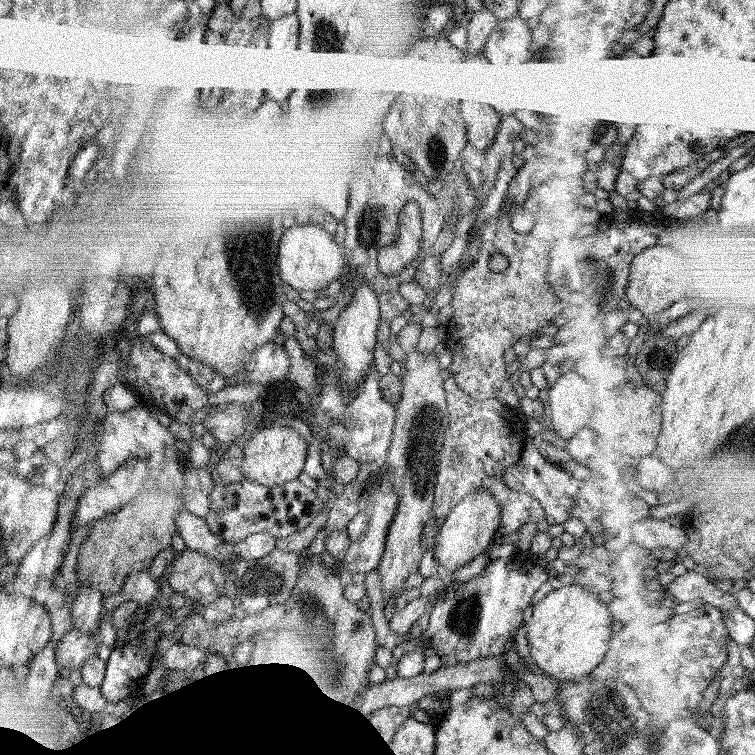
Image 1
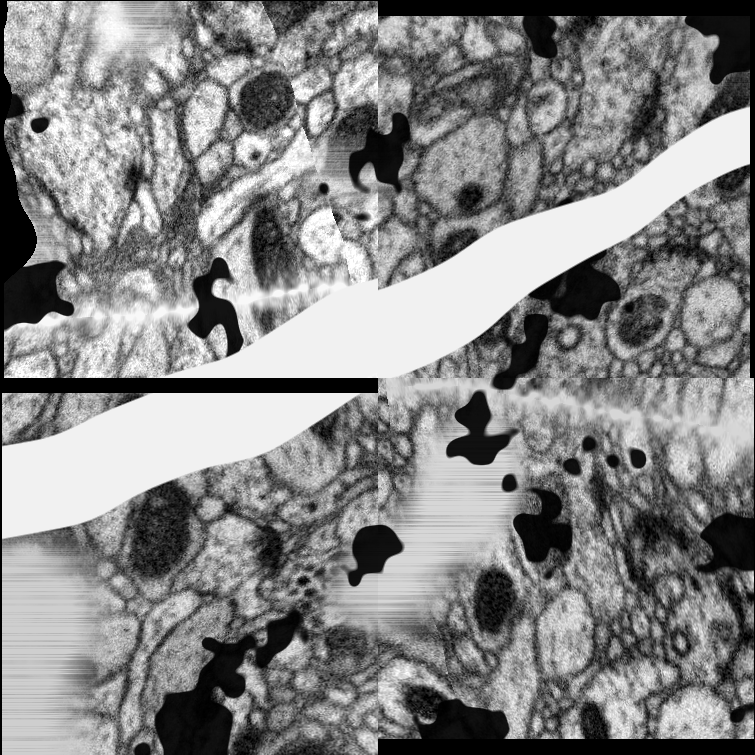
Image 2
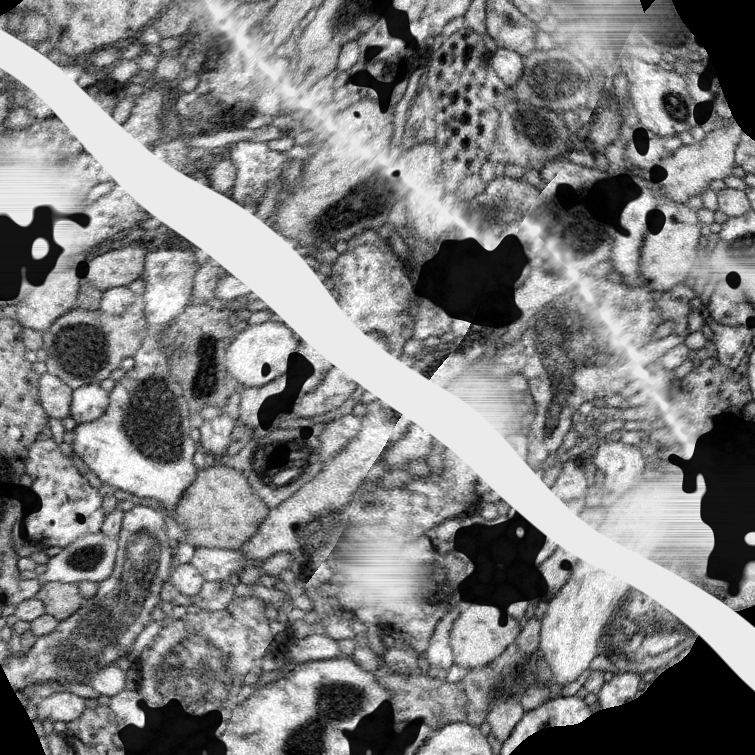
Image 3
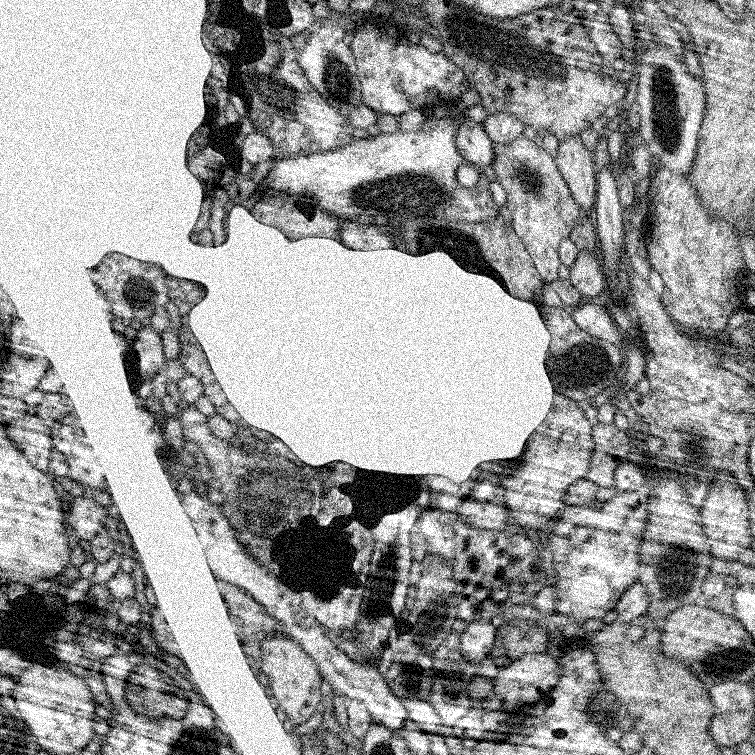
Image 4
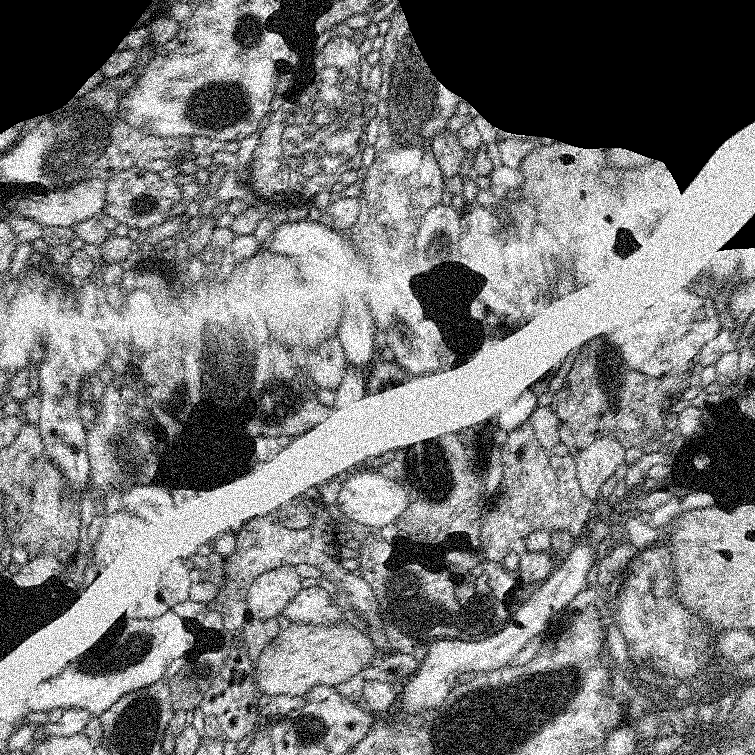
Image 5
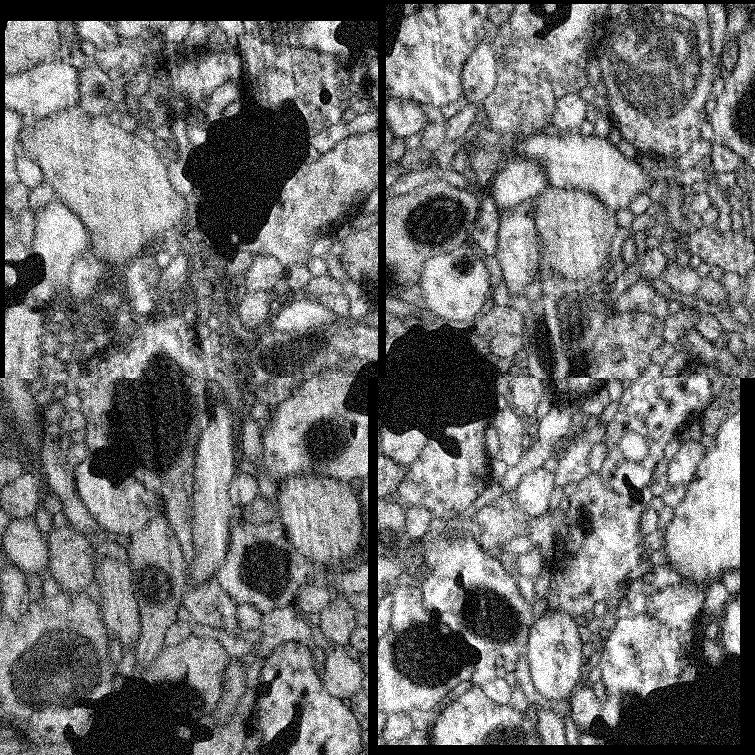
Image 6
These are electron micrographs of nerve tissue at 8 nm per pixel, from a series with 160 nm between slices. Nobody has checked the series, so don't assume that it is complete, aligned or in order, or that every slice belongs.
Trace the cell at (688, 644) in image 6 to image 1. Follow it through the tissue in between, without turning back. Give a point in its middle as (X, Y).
(481, 619)

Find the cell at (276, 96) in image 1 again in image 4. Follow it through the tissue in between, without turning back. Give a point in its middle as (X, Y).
(475, 147)

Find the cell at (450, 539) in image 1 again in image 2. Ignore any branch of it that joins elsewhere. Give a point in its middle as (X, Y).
(568, 633)

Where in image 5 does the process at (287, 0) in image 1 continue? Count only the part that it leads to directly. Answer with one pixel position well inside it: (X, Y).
(545, 424)

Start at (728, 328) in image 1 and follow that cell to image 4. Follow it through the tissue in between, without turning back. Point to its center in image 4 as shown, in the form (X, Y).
(19, 510)

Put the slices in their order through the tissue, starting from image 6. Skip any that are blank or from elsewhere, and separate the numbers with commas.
6, 5, 4, 3, 2, 1

